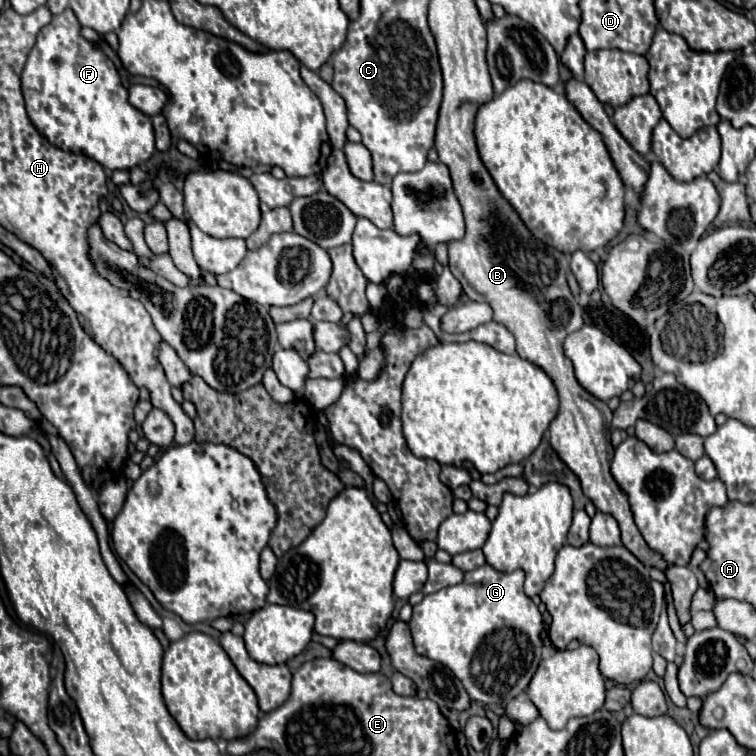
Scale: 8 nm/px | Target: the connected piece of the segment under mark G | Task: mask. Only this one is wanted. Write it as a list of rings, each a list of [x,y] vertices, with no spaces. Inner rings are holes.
[[[483,564],[465,572],[465,580],[455,586],[427,594],[413,606],[409,630],[415,650],[445,664],[465,686],[471,700],[483,704],[507,704],[527,690],[541,654],[543,616],[537,604],[523,592],[525,572],[497,572]]]

